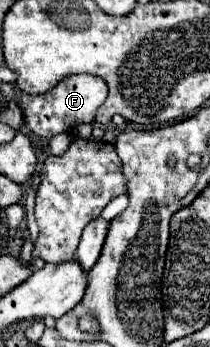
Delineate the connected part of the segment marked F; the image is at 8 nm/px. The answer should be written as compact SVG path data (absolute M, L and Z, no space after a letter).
M70 75L62 79L54 89L50 89L46 95L20 95L20 107L24 113L24 119L28 127L38 135L40 139L50 139L62 131L70 131L72 127L78 127L80 123L92 123L96 109L106 101L108 87L106 81L94 75Z

